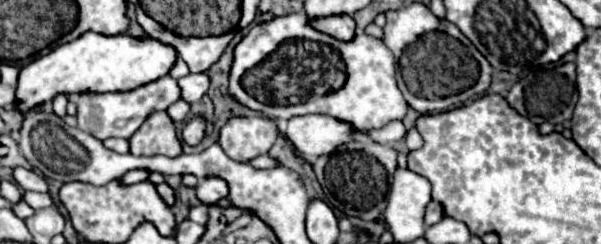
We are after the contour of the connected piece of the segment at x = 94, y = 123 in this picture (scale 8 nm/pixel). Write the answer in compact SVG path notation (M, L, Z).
M164 76L156 82L150 82L146 86L130 90L130 92L116 92L116 94L80 92L80 94L72 96L72 102L78 106L78 114L76 114L78 128L100 140L106 140L112 136L130 138L152 112L168 110L168 106L178 102L178 98L180 98L178 80L174 80L172 76Z

